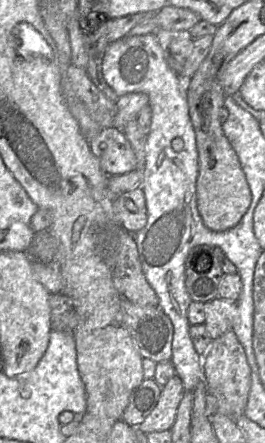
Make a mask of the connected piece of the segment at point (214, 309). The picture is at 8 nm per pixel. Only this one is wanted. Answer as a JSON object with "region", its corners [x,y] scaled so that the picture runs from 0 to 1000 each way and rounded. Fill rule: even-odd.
{"region":[[[815,670],[774,684],[770,734],[800,767],[879,743],[898,702],[891,682]]]}

